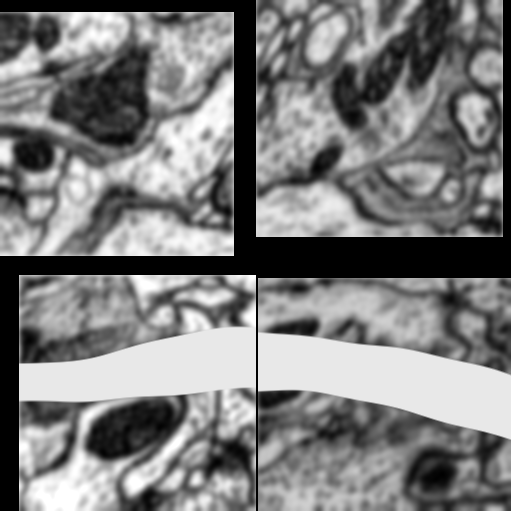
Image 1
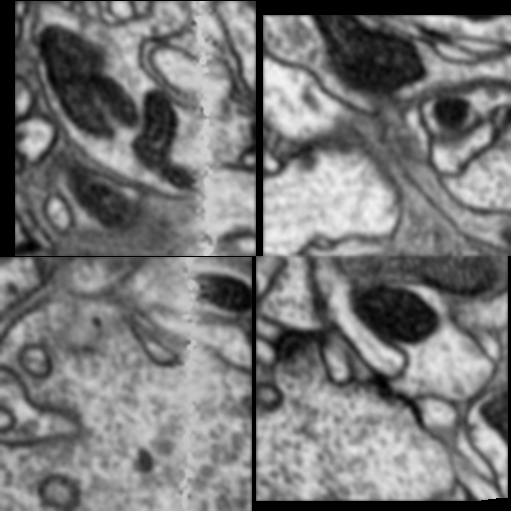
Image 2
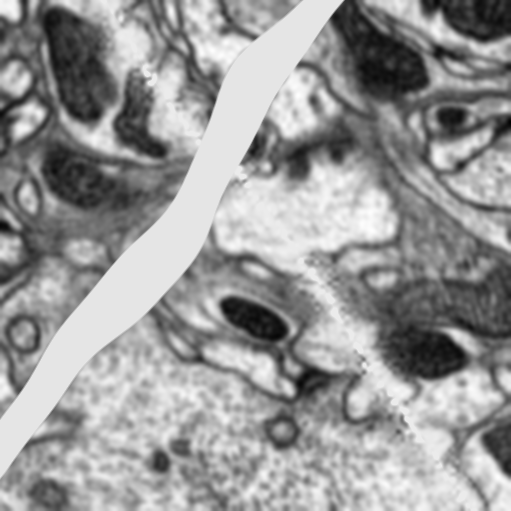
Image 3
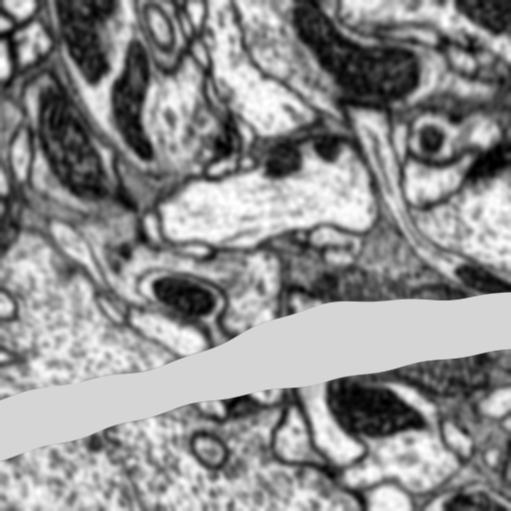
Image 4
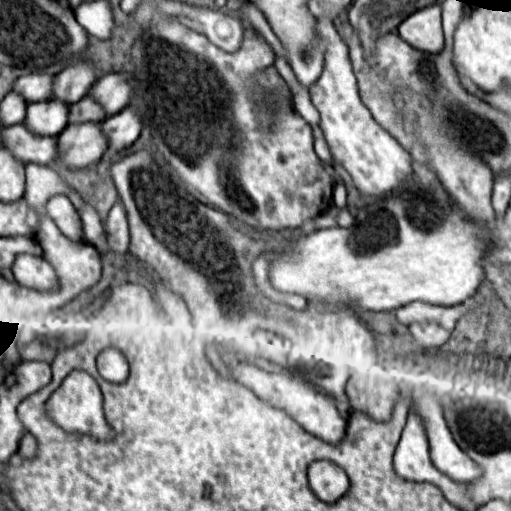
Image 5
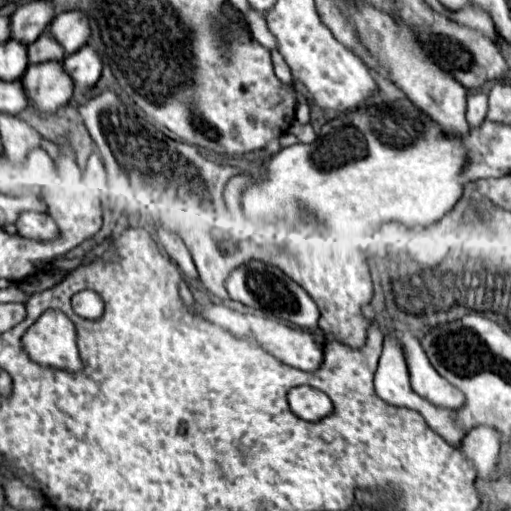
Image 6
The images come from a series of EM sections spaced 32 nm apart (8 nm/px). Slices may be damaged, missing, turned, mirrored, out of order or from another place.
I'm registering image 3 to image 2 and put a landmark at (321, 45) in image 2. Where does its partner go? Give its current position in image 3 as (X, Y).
(334, 43)

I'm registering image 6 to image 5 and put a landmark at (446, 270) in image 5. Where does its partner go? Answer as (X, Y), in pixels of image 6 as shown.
(421, 186)

